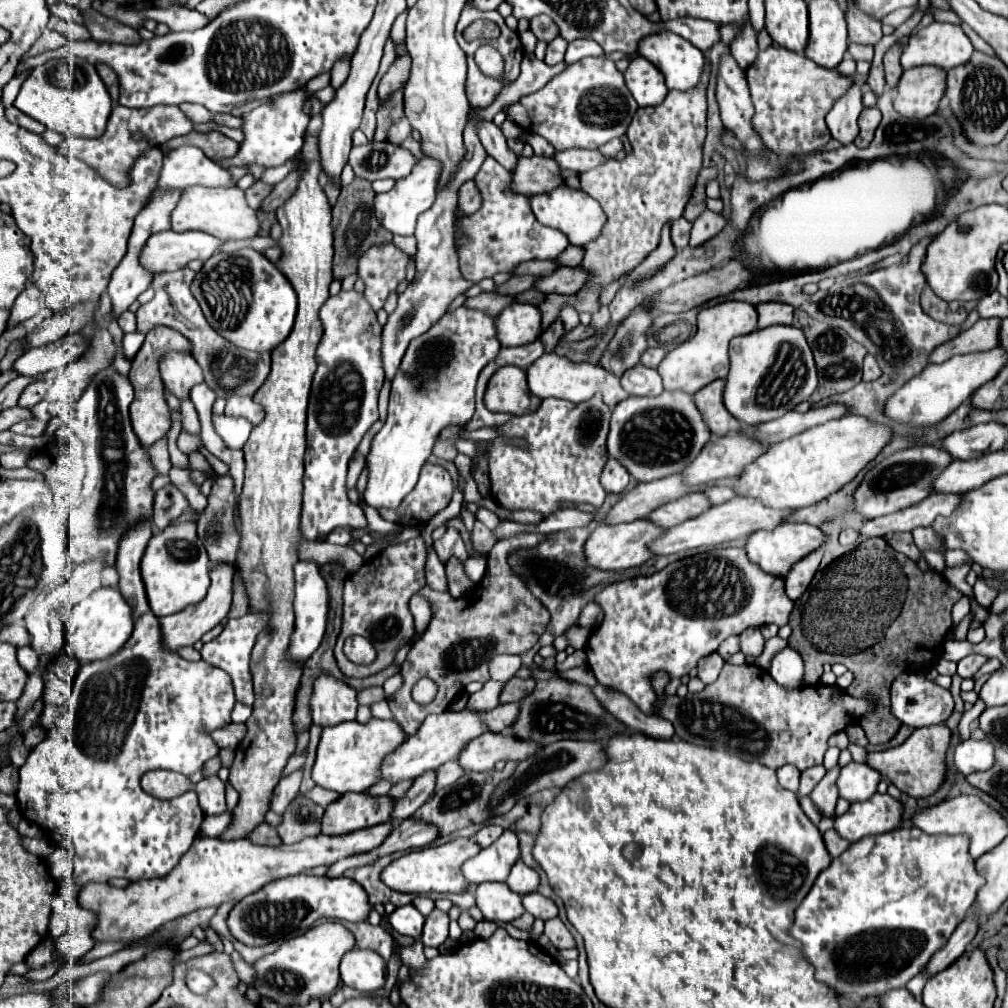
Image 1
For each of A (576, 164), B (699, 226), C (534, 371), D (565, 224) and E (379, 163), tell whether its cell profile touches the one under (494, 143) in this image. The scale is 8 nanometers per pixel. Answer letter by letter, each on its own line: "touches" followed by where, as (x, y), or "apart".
A: apart
B: apart
C: apart
D: apart
E: apart

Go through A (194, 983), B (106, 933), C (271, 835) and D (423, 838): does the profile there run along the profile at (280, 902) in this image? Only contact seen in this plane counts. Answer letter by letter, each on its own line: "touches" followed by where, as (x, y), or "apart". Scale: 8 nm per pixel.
A: apart
B: touches (270, 882)
C: apart
D: touches (334, 877)

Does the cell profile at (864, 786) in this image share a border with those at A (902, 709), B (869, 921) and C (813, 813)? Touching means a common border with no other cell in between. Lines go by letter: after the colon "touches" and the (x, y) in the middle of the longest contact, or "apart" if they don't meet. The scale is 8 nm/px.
A: apart
B: apart
C: apart

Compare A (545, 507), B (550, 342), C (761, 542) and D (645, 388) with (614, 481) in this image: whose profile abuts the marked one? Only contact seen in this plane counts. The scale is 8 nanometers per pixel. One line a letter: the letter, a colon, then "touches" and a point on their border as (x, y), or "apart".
A: touches (599, 478)
B: apart
C: apart
D: apart

